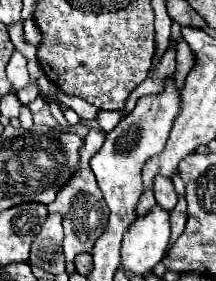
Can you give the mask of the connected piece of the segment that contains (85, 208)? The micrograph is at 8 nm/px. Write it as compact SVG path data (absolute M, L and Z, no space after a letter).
M92 129L86 135L86 143L80 149L80 169L78 173L60 189L60 193L56 195L54 203L50 203L46 209L48 213L60 213L62 215L62 225L64 225L64 239L62 239L62 247L64 247L64 257L66 261L74 261L76 255L80 253L90 253L94 247L94 239L100 237L100 233L104 233L104 219L108 223L108 205L96 185L96 177L88 165L90 157L102 147L106 133Z

